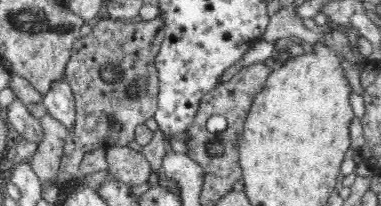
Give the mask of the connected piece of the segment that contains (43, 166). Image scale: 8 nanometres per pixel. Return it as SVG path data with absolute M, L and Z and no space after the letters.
M49 112L37 121L41 123L43 138L37 145L30 167L41 184L49 182L49 186L57 187L57 184L60 183L57 176L59 176L59 168L61 168L67 128Z

